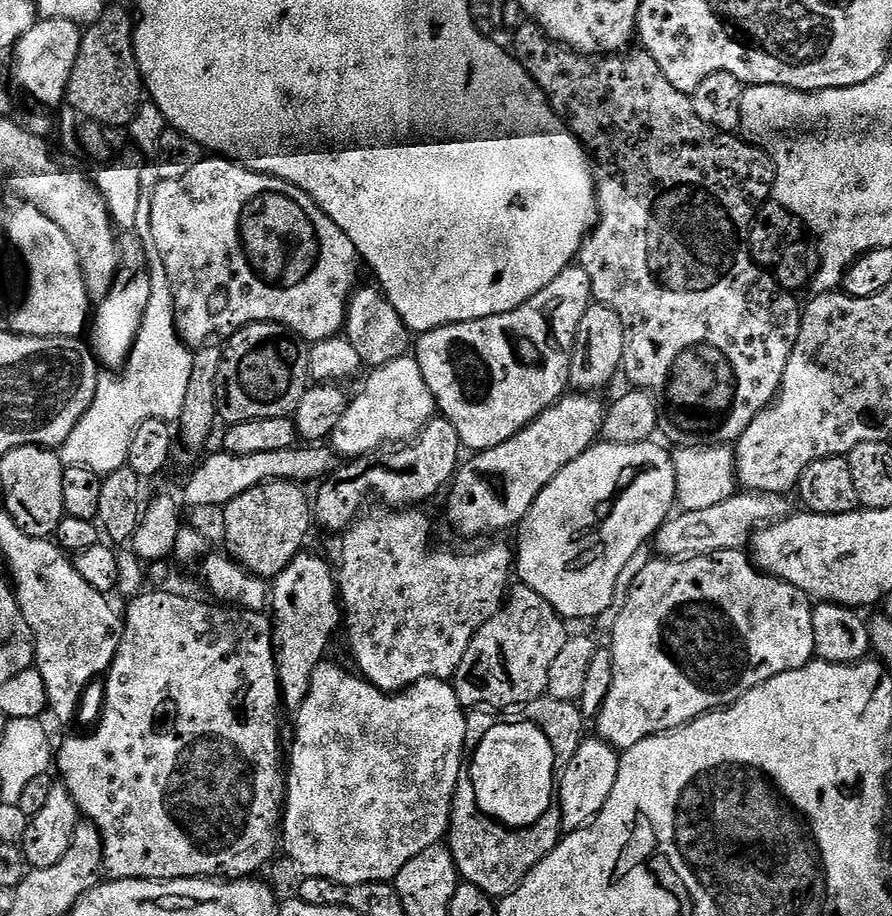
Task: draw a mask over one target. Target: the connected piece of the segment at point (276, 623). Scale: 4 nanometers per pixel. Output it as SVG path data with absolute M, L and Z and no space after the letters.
M305 550L282 570L270 584L270 623L275 643L278 645L278 656L281 661L288 663L292 672L311 674L325 663L324 655L328 652L328 643L332 635L342 624L342 604L338 599L338 580L334 575L334 568L327 564L320 556L315 556L311 550Z

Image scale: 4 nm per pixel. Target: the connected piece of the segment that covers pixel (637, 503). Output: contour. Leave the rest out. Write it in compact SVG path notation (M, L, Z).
M597 442L593 444L581 456L574 458L568 463L541 490L534 502L534 506L530 506L530 510L524 515L523 520L520 521L518 525L520 537L517 538L516 544L514 543L515 575L516 572L520 575L518 577L519 583L524 584L527 588L533 588L538 594L542 594L546 598L546 602L550 602L552 609L564 617L565 621L588 620L591 616L602 615L611 606L612 599L617 599L616 583L618 582L618 576L622 574L622 570L626 570L626 562L630 562L630 558L634 558L634 554L638 554L638 550L645 547L655 537L656 531L663 526L664 521L673 515L674 509L677 507L676 489L678 487L674 456L671 451L668 453L662 445L656 443L610 444L607 442Z

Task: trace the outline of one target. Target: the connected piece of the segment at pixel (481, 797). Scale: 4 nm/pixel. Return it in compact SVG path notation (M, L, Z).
M531 723L529 726L514 726L514 728L498 728L494 732L488 734L488 738L484 740L484 744L476 744L474 750L474 760L470 762L470 772L472 768L472 773L470 773L470 779L473 785L473 791L478 794L478 802L481 808L488 809L489 812L493 812L493 815L500 816L503 820L508 820L508 823L527 823L530 820L534 820L536 816L541 815L543 810L547 808L547 804L550 802L552 790L556 787L556 773L554 770L557 766L558 768L558 755L554 749L554 746L549 739L548 735L544 732L541 725L537 723Z

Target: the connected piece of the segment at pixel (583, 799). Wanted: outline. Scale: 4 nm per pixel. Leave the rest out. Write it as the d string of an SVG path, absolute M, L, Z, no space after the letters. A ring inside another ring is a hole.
M588 738L584 740L572 760L563 765L564 777L562 775L559 777L558 787L562 806L562 828L565 833L588 827L602 810L602 806L606 806L614 790L614 784L618 782L620 757L621 753L607 740Z

